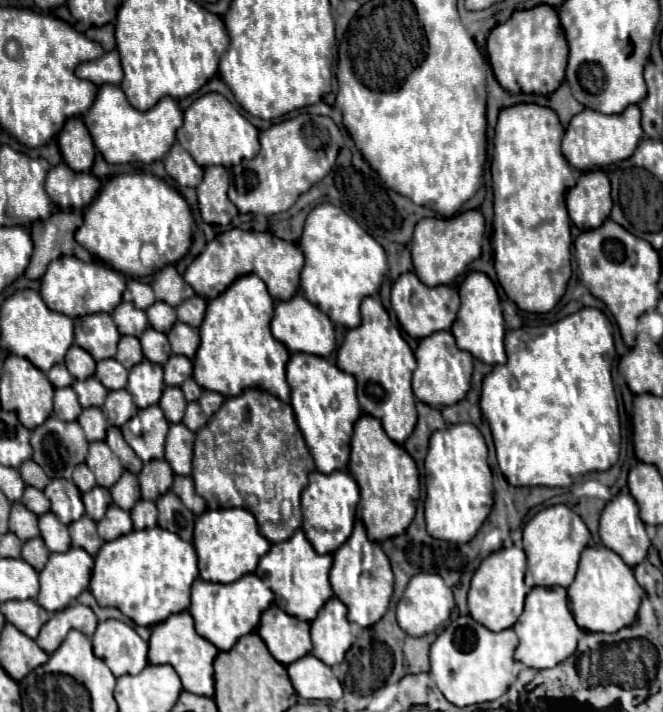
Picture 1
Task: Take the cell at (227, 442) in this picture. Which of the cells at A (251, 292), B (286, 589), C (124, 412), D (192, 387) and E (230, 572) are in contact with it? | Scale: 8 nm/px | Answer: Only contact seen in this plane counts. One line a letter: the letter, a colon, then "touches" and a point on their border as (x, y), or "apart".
A: touches (260, 389)
B: touches (286, 538)
C: apart
D: apart
E: touches (249, 512)

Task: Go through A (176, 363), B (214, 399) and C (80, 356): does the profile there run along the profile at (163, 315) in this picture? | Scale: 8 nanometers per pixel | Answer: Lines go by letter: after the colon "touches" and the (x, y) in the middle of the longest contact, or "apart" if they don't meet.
A: apart
B: apart
C: apart

